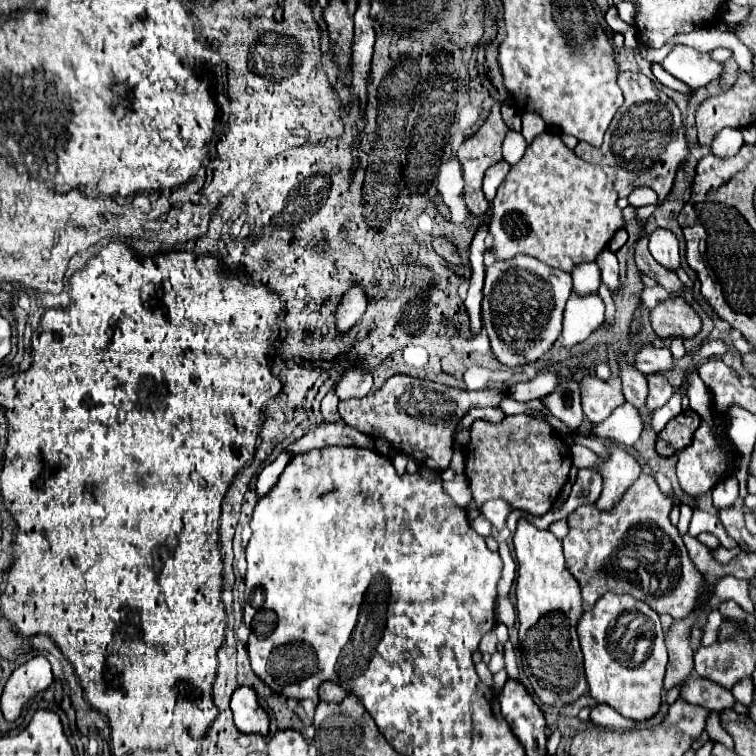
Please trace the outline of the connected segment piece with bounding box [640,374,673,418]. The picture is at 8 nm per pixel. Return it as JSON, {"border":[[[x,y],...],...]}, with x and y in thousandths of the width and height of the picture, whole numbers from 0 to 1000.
{"border":[[[860,495],[860,497],[857,497],[857,513],[860,513],[857,534],[847,542],[849,553],[857,553],[857,548],[860,548],[862,542],[878,537],[890,520],[888,509],[884,508],[884,503],[881,503],[876,495]]]}

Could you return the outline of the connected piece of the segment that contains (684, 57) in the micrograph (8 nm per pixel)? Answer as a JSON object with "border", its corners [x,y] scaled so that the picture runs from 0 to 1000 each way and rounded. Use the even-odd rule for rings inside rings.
{"border":[[[894,61],[881,79],[876,82],[878,93],[884,93],[892,103],[902,106],[913,116],[929,116],[944,106],[950,106],[958,95],[958,87],[939,77],[939,71],[921,69],[910,61]]]}

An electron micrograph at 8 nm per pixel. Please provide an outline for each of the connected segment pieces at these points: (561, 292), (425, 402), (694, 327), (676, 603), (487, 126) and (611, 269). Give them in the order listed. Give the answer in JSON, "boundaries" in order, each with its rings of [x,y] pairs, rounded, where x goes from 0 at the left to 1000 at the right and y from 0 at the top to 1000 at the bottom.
{"boundaries":[[[[685,336],[675,344],[659,344],[643,357],[643,373],[640,373],[640,397],[638,397],[638,418],[640,418],[640,434],[648,447],[648,460],[656,468],[656,474],[667,484],[696,484],[701,479],[709,479],[717,474],[730,455],[741,447],[743,439],[743,421],[746,421],[746,405],[757,386],[757,368],[754,362],[722,352],[720,347]]],[[[524,495],[508,505],[495,521],[481,526],[463,526],[450,529],[447,545],[452,556],[481,571],[481,574],[505,574],[511,577],[524,598],[534,598],[545,603],[553,616],[587,624],[595,616],[598,598],[601,598],[601,574],[606,558],[622,540],[656,540],[664,526],[669,526],[667,513],[643,513],[632,519],[619,519],[587,508],[577,508],[569,503],[545,500],[537,495]]],[[[884,394],[860,413],[860,426],[873,447],[915,447],[929,437],[929,423],[902,394]]],[[[849,627],[841,635],[841,640],[836,640],[836,646],[825,653],[825,659],[807,677],[796,677],[786,667],[775,667],[775,669],[762,672],[751,683],[754,704],[743,714],[749,749],[751,749],[754,759],[765,767],[767,780],[770,780],[770,794],[778,804],[783,804],[783,799],[791,791],[796,791],[802,783],[833,786],[833,788],[841,788],[844,794],[854,794],[854,799],[862,807],[868,807],[870,812],[886,812],[892,820],[907,817],[921,804],[926,780],[931,778],[929,762],[918,751],[915,741],[910,738],[907,722],[905,722],[897,701],[886,693],[884,680],[876,677],[876,683],[881,683],[881,685],[862,688],[862,675],[886,675],[889,669],[892,669],[892,664],[873,651],[868,635],[860,627]]],[[[656,138],[646,153],[646,159],[632,169],[630,177],[624,177],[606,198],[606,212],[611,217],[611,228],[614,228],[614,238],[616,238],[616,246],[614,246],[614,265],[619,270],[619,278],[627,283],[627,286],[638,286],[646,280],[648,270],[643,267],[640,257],[638,257],[638,235],[640,235],[640,228],[664,212],[664,188],[667,188],[667,180],[672,175],[672,167],[667,164],[664,153],[661,153],[661,140]]],[[[799,331],[799,333],[788,341],[788,349],[791,349],[791,354],[796,357],[796,370],[799,370],[799,376],[804,378],[804,384],[807,384],[810,389],[815,389],[817,381],[820,381],[817,341],[815,341],[815,336],[810,336],[807,331]]]]}

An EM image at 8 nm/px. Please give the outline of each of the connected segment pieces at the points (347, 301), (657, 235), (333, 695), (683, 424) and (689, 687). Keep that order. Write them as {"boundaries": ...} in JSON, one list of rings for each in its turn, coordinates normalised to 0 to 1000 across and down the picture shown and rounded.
{"boundaries":[[[[468,376],[455,389],[444,407],[444,442],[458,444],[476,426],[487,405],[487,389],[481,378]]],[[[870,302],[860,310],[860,336],[870,349],[876,349],[884,357],[899,354],[899,325],[897,315],[878,302]]],[[[426,905],[423,907],[423,926],[426,929],[444,929],[450,931],[460,918],[447,905]]],[[[905,542],[894,553],[889,553],[881,561],[881,566],[870,574],[870,585],[868,585],[870,601],[889,603],[905,595],[915,585],[915,577],[926,563],[926,558],[929,558],[926,548],[918,542]]],[[[921,892],[913,894],[905,905],[899,905],[899,913],[905,926],[915,926],[915,931],[926,931],[937,939],[960,939],[971,937],[974,931],[974,923],[966,913],[955,910],[942,899],[931,899]]]]}

